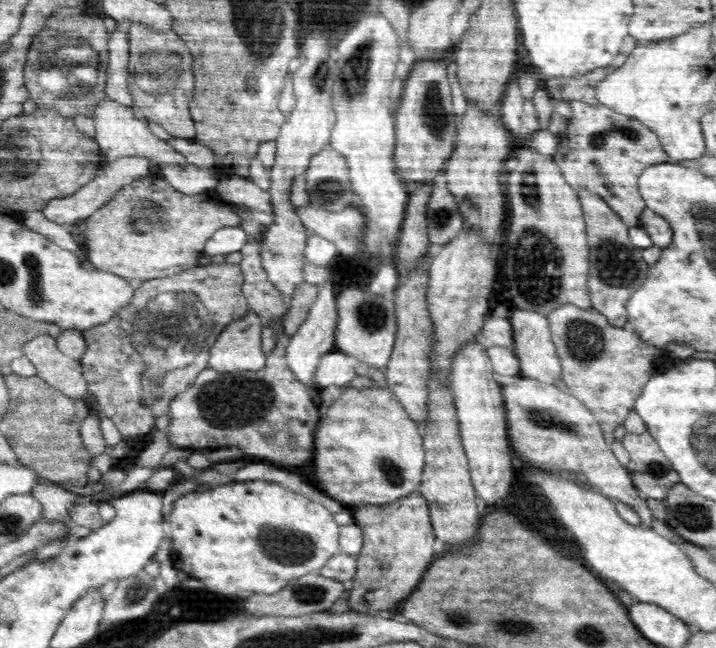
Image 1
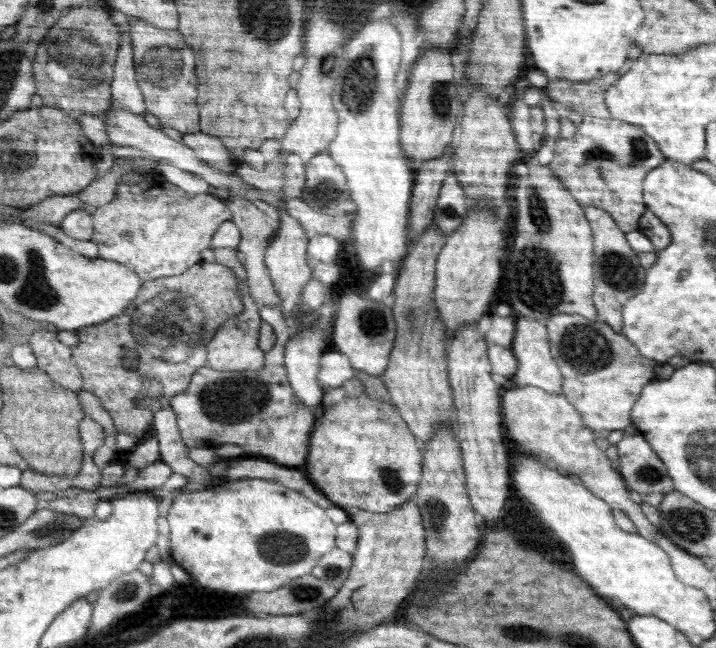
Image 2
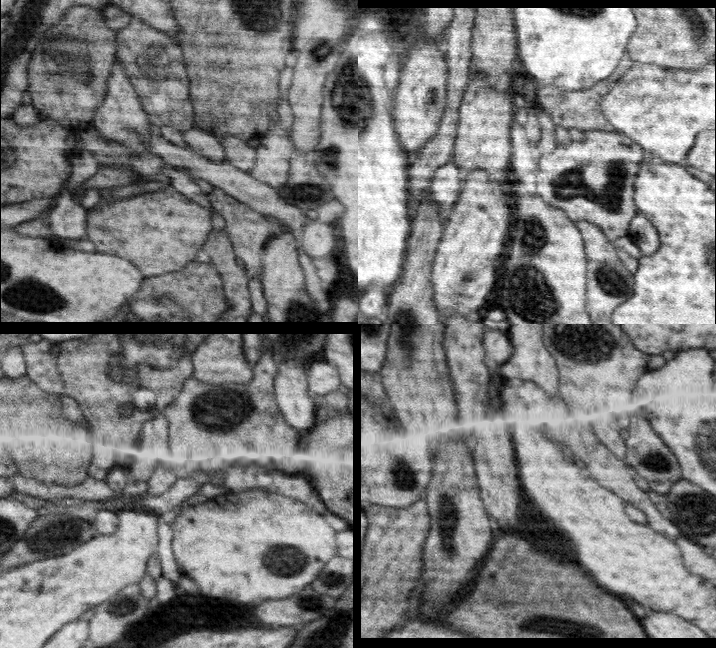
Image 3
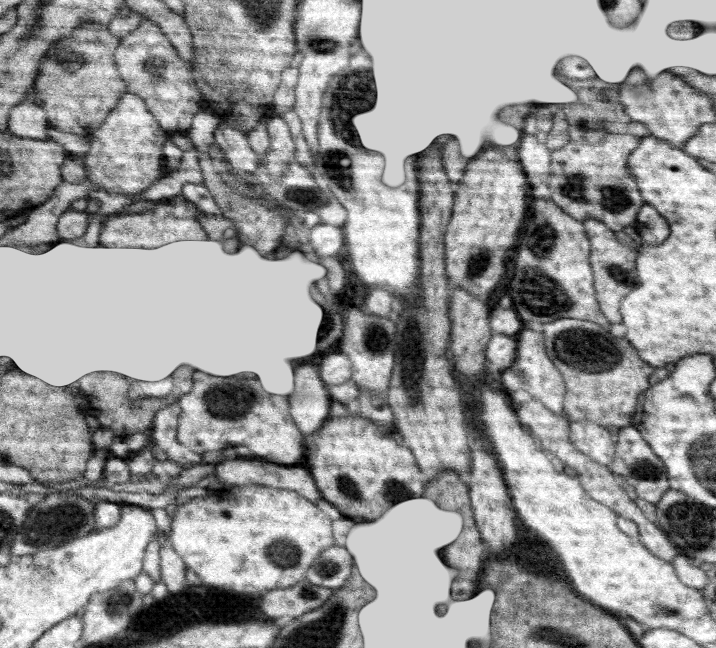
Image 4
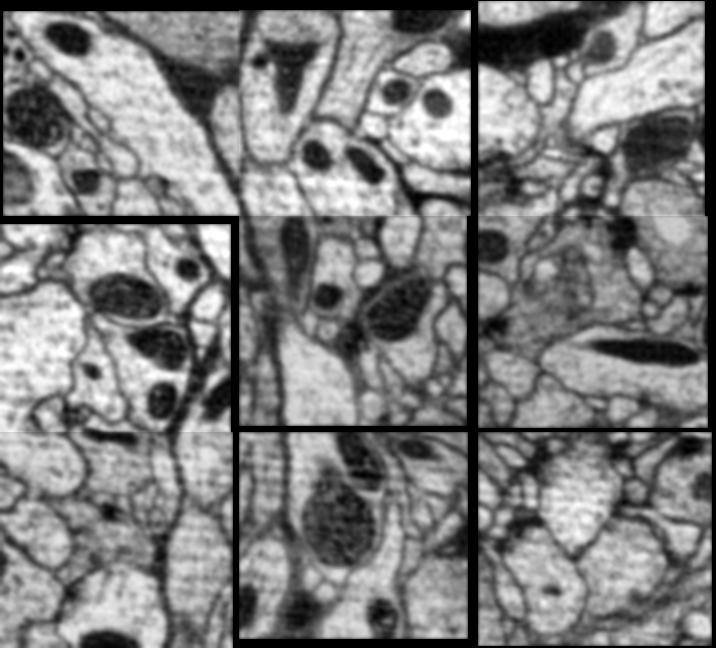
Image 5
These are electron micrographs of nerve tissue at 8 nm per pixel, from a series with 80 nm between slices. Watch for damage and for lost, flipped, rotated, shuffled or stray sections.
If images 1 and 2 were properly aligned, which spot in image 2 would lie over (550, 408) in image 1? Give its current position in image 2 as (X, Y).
(548, 412)

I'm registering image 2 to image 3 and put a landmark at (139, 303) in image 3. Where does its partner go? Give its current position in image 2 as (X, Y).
(146, 306)

